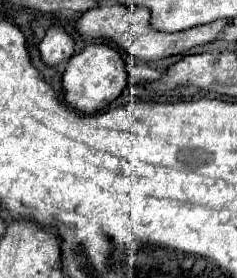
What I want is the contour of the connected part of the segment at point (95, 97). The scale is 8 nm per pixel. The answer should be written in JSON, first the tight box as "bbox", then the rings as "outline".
{"bbox":[61,44,127,114],"outline":[[[89,44],[83,48],[83,52],[75,54],[69,60],[61,82],[65,104],[81,114],[93,114],[107,108],[121,94],[125,84],[127,84],[125,62],[121,54],[107,44]]]}

